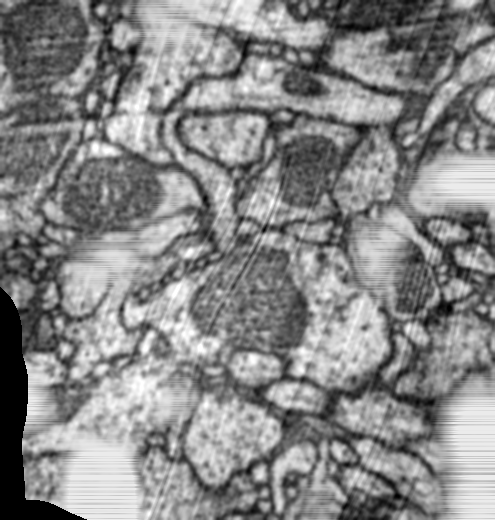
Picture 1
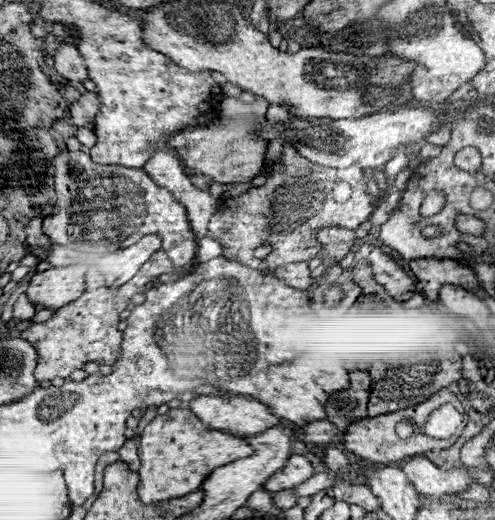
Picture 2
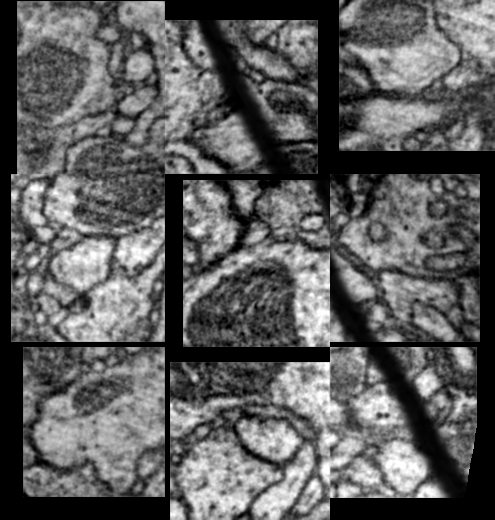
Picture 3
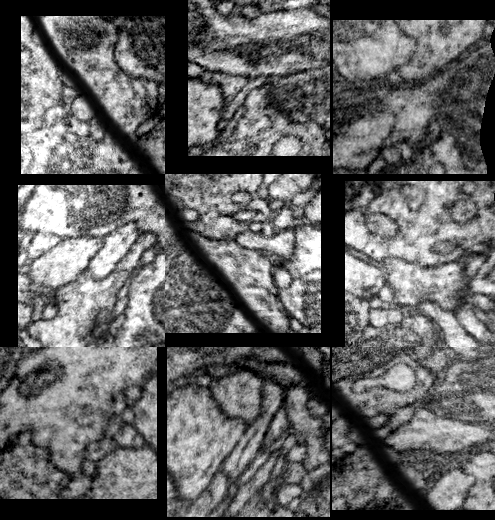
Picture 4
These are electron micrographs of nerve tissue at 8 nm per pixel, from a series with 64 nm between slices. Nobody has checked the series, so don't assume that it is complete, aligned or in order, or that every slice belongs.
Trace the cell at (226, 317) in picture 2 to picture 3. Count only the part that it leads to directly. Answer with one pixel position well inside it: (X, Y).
(226, 339)

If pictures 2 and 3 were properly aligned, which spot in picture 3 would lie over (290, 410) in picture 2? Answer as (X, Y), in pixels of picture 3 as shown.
(314, 425)

